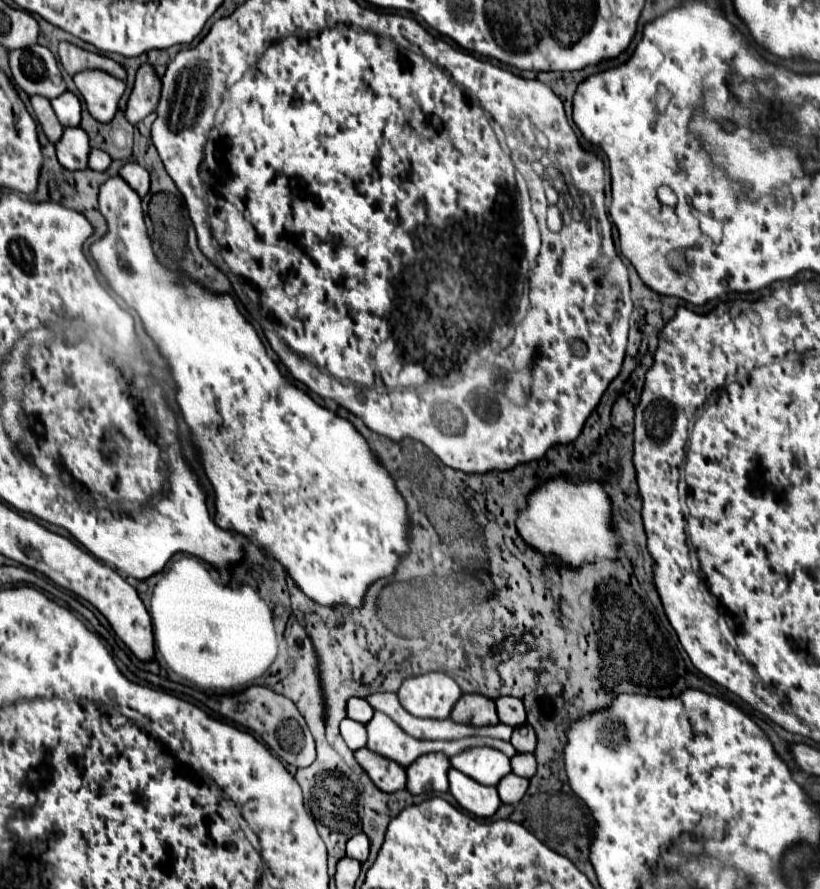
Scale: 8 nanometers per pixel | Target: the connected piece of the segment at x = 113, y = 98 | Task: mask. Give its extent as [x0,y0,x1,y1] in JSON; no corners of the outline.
[73,69,125,123]

